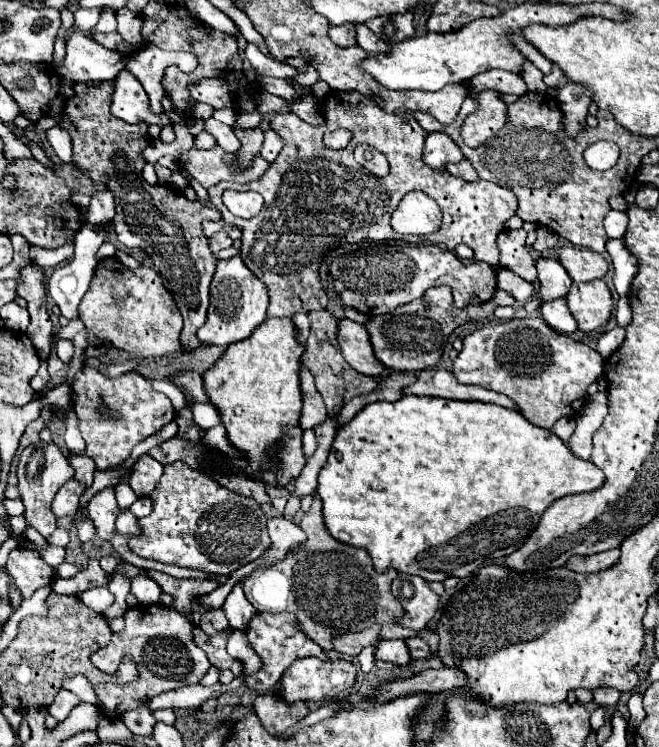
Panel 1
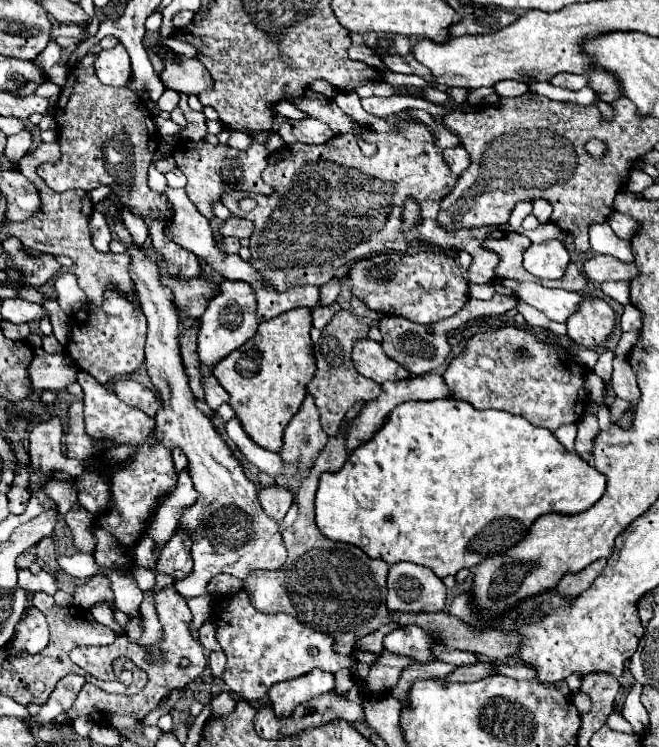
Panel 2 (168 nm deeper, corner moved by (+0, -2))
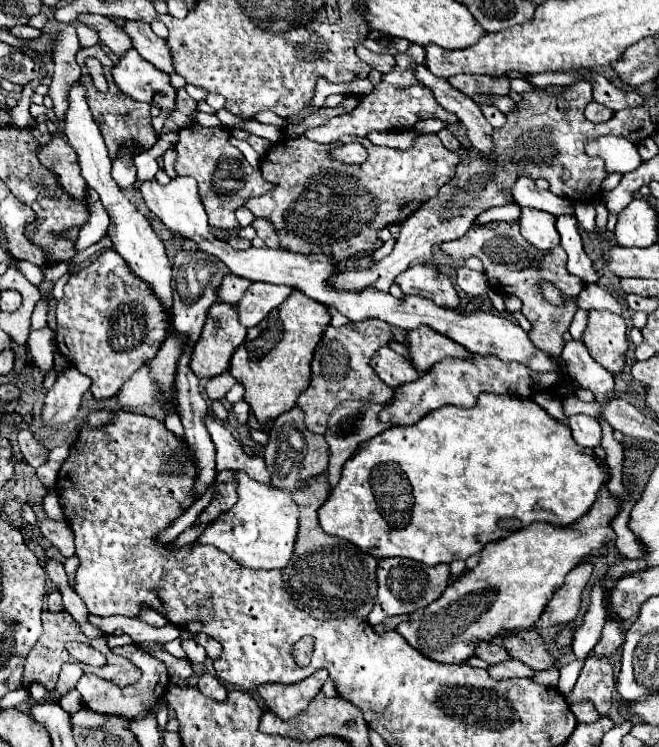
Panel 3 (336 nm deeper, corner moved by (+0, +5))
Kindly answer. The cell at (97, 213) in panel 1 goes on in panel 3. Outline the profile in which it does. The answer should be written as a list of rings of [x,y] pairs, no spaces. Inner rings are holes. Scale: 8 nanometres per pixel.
[[[108,250],[88,266],[82,266],[78,274],[70,274],[70,280],[64,286],[64,296],[56,306],[56,346],[70,364],[92,378],[92,396],[96,400],[106,400],[112,398],[114,392],[118,392],[118,388],[142,364],[158,354],[158,348],[166,338],[166,320],[170,320],[170,316],[162,312],[162,304],[158,304],[158,296],[150,292],[150,284],[138,280],[138,276],[130,272],[130,266],[126,260],[122,260],[122,256],[118,256],[118,252]]]

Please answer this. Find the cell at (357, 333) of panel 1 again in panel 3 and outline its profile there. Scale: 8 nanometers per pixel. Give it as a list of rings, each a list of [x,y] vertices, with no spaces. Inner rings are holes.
[[[382,346],[374,354],[370,366],[376,370],[376,374],[390,388],[398,388],[398,386],[402,386],[406,382],[414,382],[414,380],[420,378],[420,374],[414,370],[414,366],[406,358],[396,354],[392,348],[388,348],[388,346]]]

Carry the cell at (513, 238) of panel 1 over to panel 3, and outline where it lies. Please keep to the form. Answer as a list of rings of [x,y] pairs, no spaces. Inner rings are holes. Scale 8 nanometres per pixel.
[[[490,222],[484,226],[474,226],[466,232],[466,236],[450,242],[442,242],[440,248],[454,258],[456,262],[462,262],[470,256],[476,256],[484,264],[484,274],[488,276],[488,284],[492,290],[502,294],[516,294],[522,300],[522,314],[532,322],[530,340],[540,350],[560,356],[565,345],[564,332],[568,330],[574,314],[578,308],[574,308],[574,296],[584,288],[584,282],[566,270],[566,252],[562,246],[550,250],[550,252],[538,252],[532,244],[526,244],[518,230],[518,222]],[[540,282],[554,282],[556,288],[562,292],[564,304],[554,306],[550,304],[540,290]]]

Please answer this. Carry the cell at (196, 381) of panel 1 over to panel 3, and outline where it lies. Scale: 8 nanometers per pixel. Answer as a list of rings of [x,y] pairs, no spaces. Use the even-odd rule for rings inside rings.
[[[224,372],[222,376],[216,376],[216,378],[210,378],[206,382],[206,394],[210,400],[222,400],[226,396],[226,392],[232,388],[234,384],[234,376],[230,376],[228,372]]]

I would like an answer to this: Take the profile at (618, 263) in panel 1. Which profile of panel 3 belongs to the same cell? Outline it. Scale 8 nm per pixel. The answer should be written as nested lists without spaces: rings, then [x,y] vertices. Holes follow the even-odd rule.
[[[576,204],[576,220],[580,222],[582,228],[598,232],[596,224],[594,224],[594,206],[592,204]]]

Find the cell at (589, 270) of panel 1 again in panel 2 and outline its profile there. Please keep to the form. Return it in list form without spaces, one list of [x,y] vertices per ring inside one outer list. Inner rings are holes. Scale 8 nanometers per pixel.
[[[596,255],[588,259],[582,267],[582,273],[592,283],[606,283],[606,281],[632,281],[638,275],[634,263],[622,263],[610,255]]]

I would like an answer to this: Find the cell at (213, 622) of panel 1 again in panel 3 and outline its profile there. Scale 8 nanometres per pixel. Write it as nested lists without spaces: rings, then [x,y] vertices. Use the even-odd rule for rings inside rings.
[[[196,634],[194,640],[196,640],[200,646],[204,646],[208,658],[212,658],[212,660],[220,658],[220,654],[222,654],[222,646],[220,646],[216,640],[212,640],[212,638],[206,636],[206,634]]]

